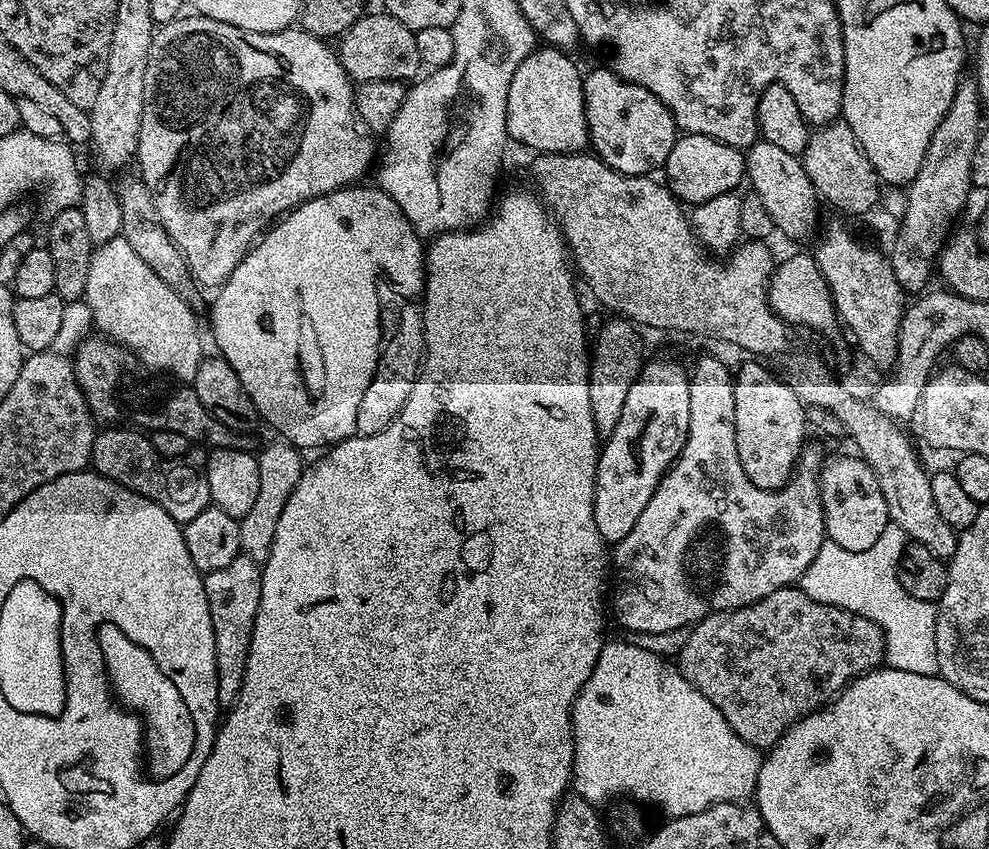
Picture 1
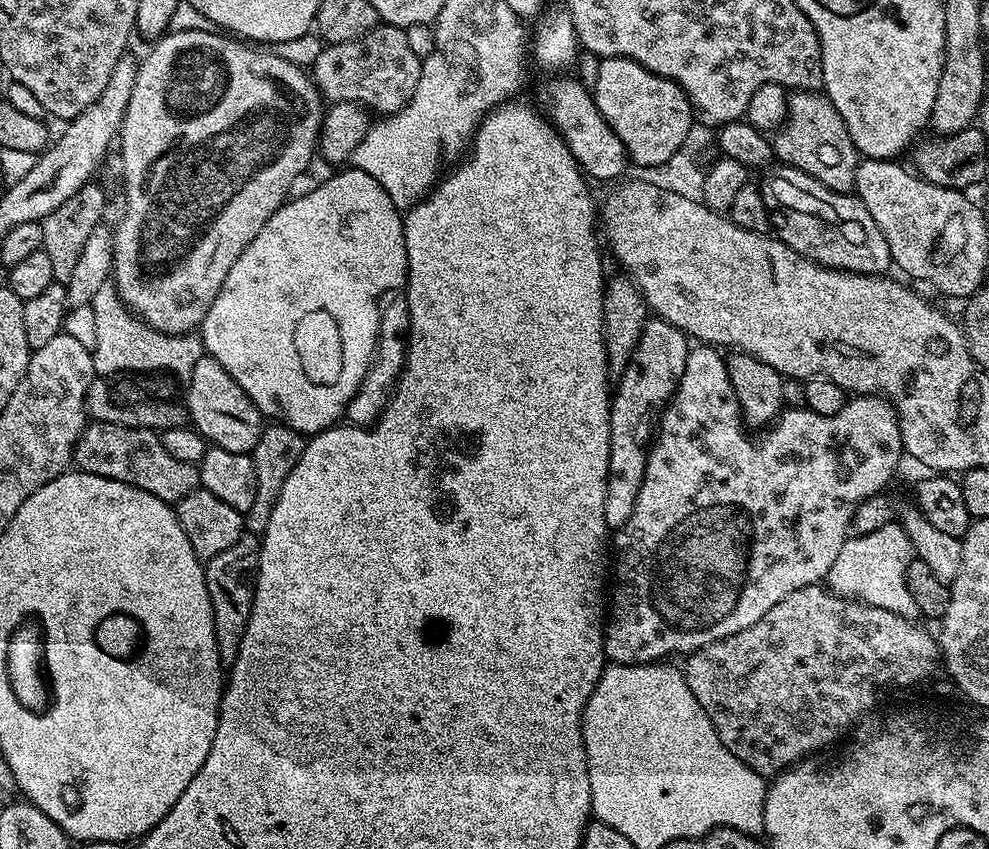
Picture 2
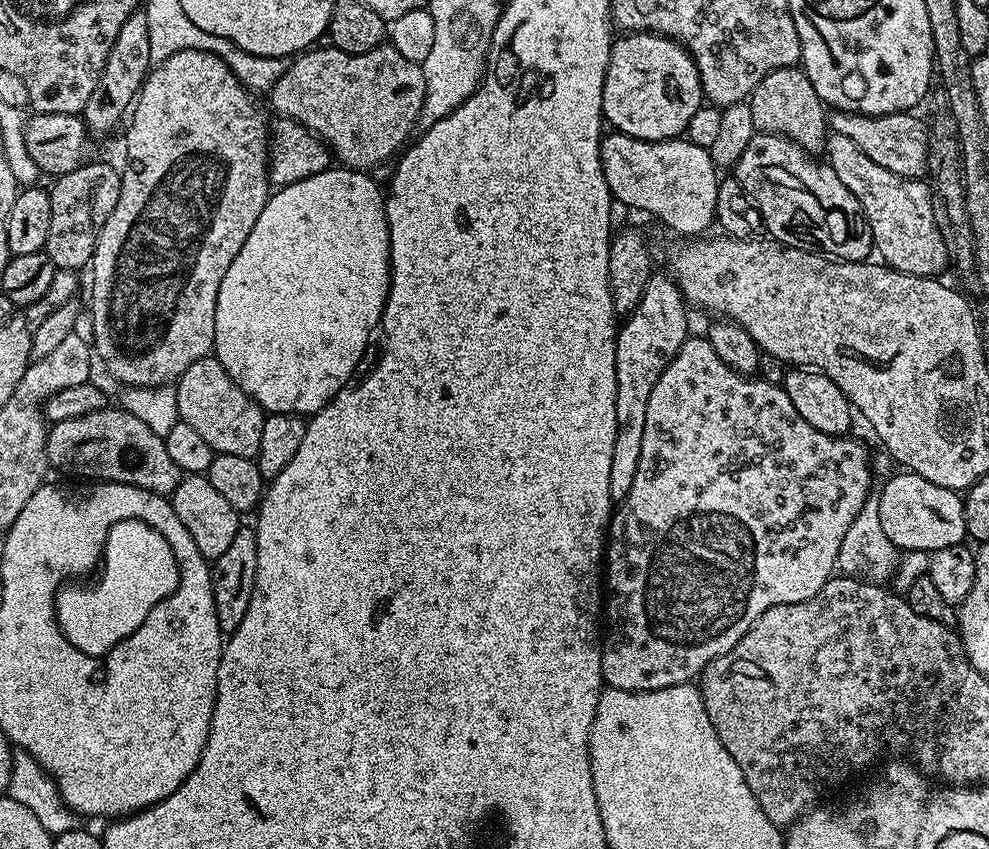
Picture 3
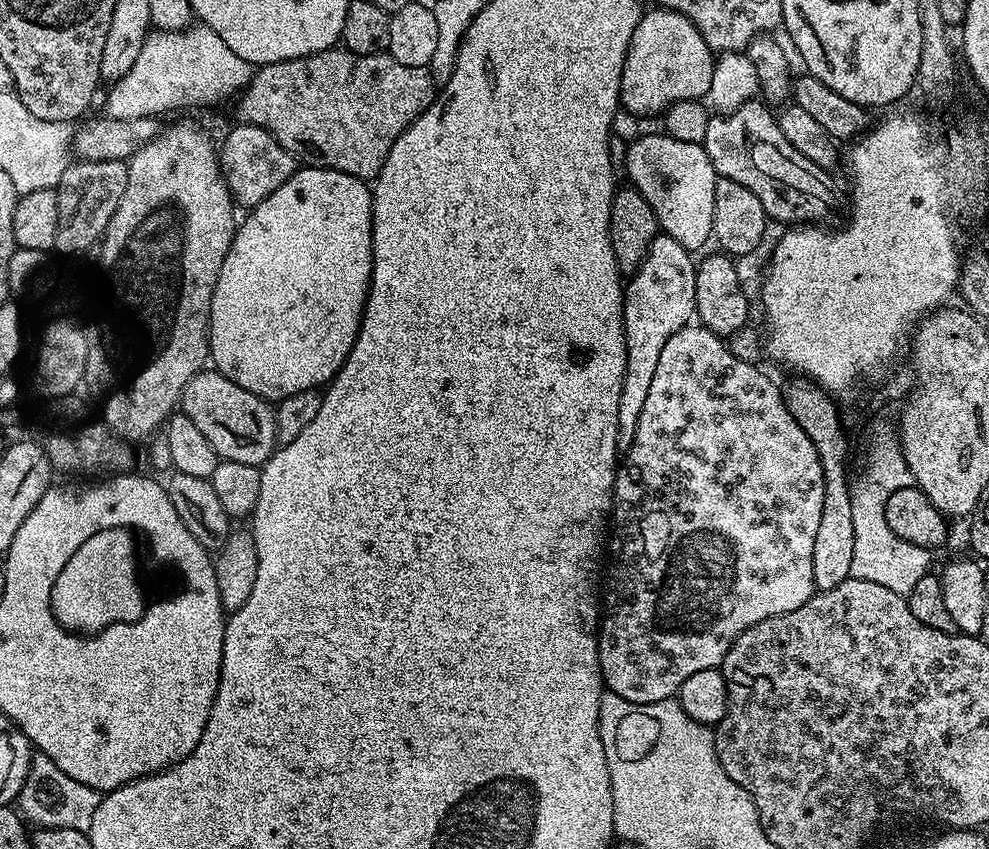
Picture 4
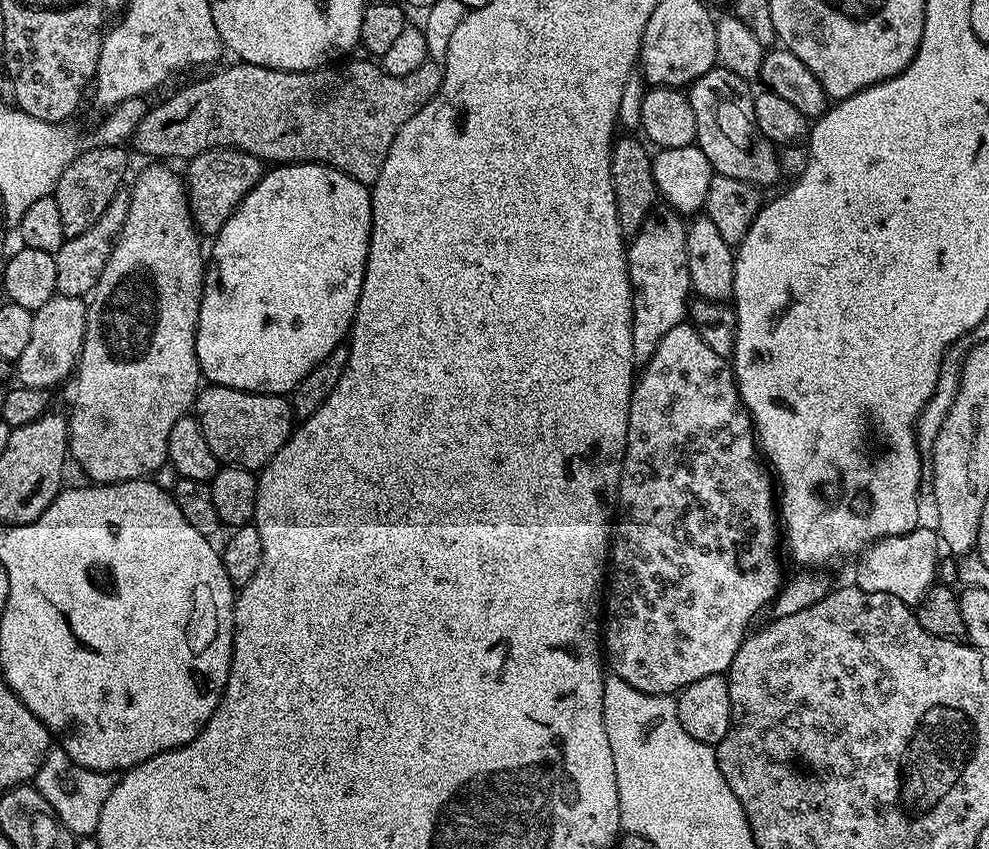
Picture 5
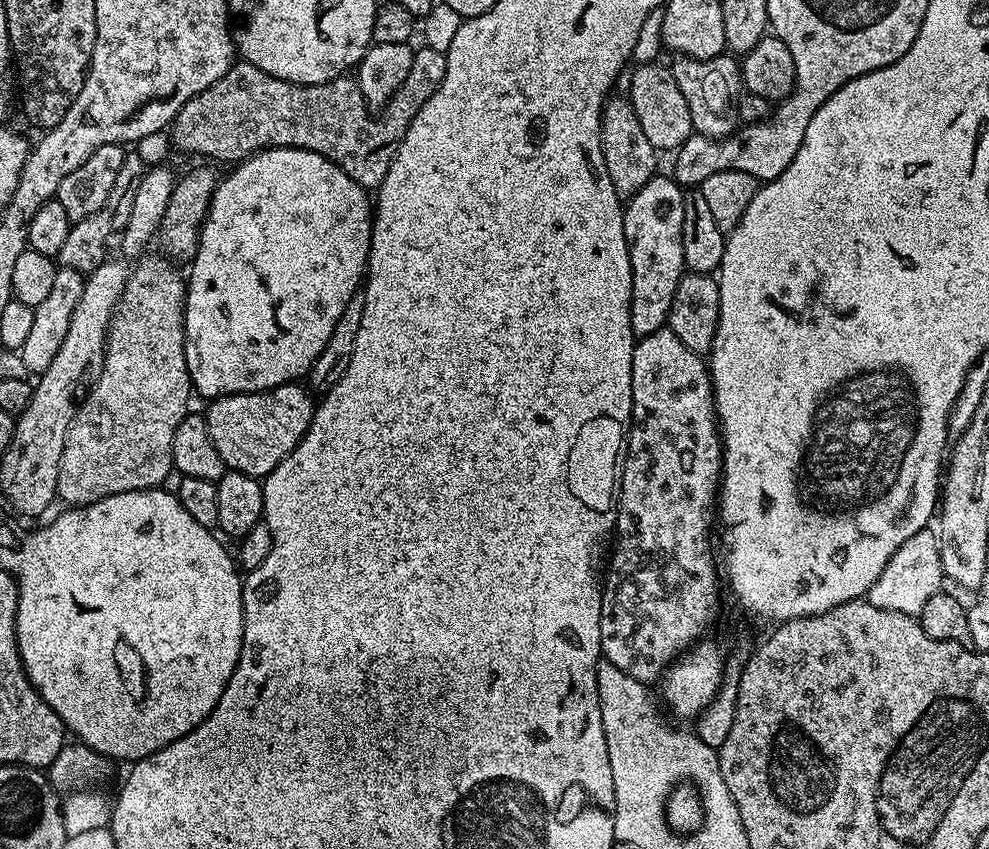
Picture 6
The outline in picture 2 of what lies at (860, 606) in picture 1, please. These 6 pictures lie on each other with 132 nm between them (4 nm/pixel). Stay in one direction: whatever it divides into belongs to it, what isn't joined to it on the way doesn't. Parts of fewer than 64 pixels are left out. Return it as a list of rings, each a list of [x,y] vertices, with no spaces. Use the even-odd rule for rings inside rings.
[[[889,522],[878,530],[849,538],[842,550],[838,550],[838,558],[834,558],[834,566],[830,566],[826,584],[837,596],[890,610],[907,620],[916,620],[920,611],[918,606],[914,606],[914,598],[910,598],[910,590],[906,586],[906,570],[913,559],[912,543],[903,527]]]

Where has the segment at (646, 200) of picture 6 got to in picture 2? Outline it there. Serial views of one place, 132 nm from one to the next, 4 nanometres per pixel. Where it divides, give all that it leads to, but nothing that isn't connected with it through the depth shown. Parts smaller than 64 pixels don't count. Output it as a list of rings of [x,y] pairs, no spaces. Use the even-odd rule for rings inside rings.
[[[659,318],[649,319],[648,324],[642,330],[640,341],[636,347],[632,361],[627,370],[619,377],[620,385],[615,385],[614,395],[610,403],[610,466],[608,467],[608,485],[606,486],[606,522],[609,529],[621,528],[630,518],[630,510],[634,510],[634,502],[638,502],[638,490],[642,486],[642,478],[646,474],[646,462],[648,461],[648,449],[652,447],[654,433],[658,427],[658,417],[668,401],[676,393],[676,387],[680,385],[682,370],[686,370],[686,358],[690,347],[689,337],[682,330],[675,328],[670,322]]]

